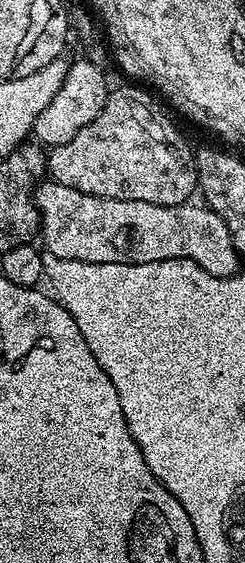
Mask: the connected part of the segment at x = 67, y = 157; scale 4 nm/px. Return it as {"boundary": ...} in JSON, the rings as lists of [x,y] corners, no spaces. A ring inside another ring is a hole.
{"boundary":[[[133,85],[135,87],[117,87],[114,86],[110,90],[107,101],[103,105],[103,109],[99,113],[99,117],[95,117],[95,121],[91,121],[91,125],[83,125],[83,129],[79,129],[79,133],[75,133],[75,137],[71,141],[67,141],[63,145],[52,148],[47,155],[47,171],[51,176],[52,182],[59,185],[71,185],[71,189],[79,189],[79,193],[91,193],[95,197],[115,197],[116,199],[126,199],[127,201],[147,201],[151,205],[167,205],[174,207],[180,203],[190,202],[192,191],[198,190],[197,186],[197,161],[195,158],[194,148],[189,148],[189,143],[183,136],[177,132],[177,127],[161,112],[161,107],[144,91],[144,86]]]}

